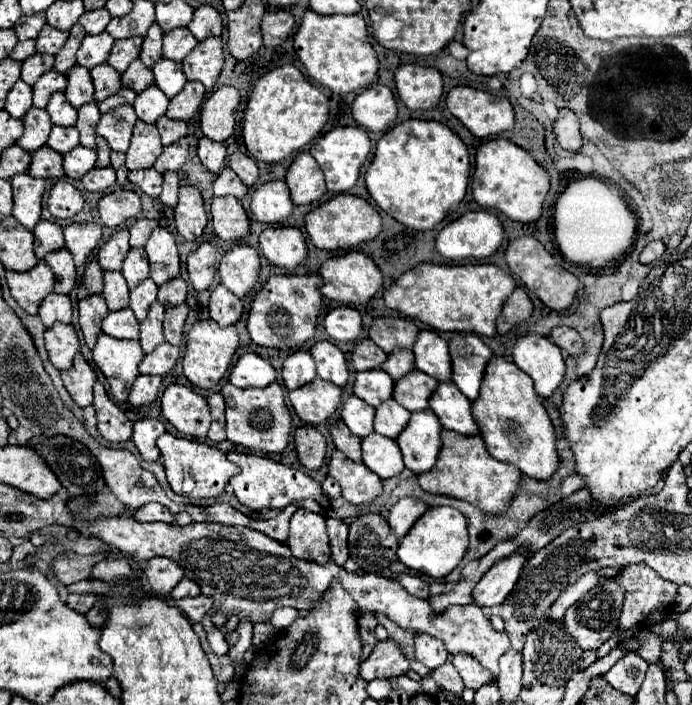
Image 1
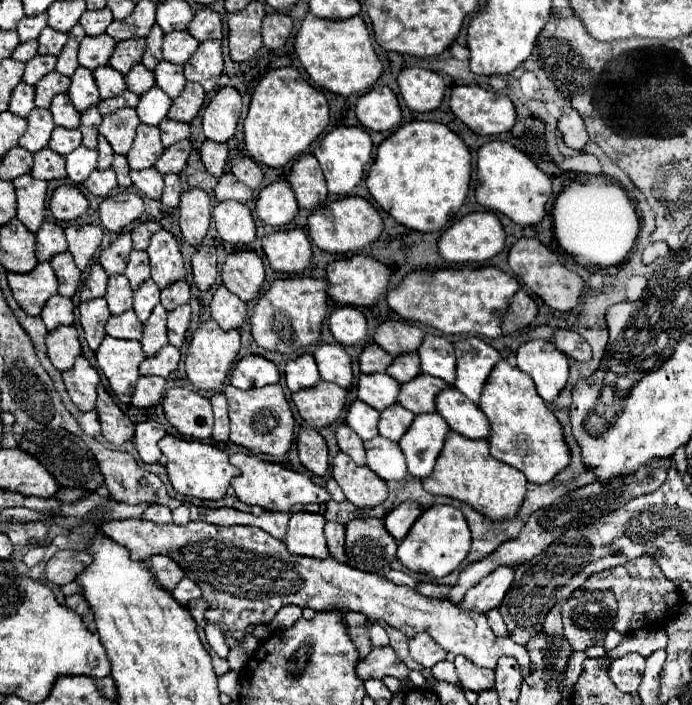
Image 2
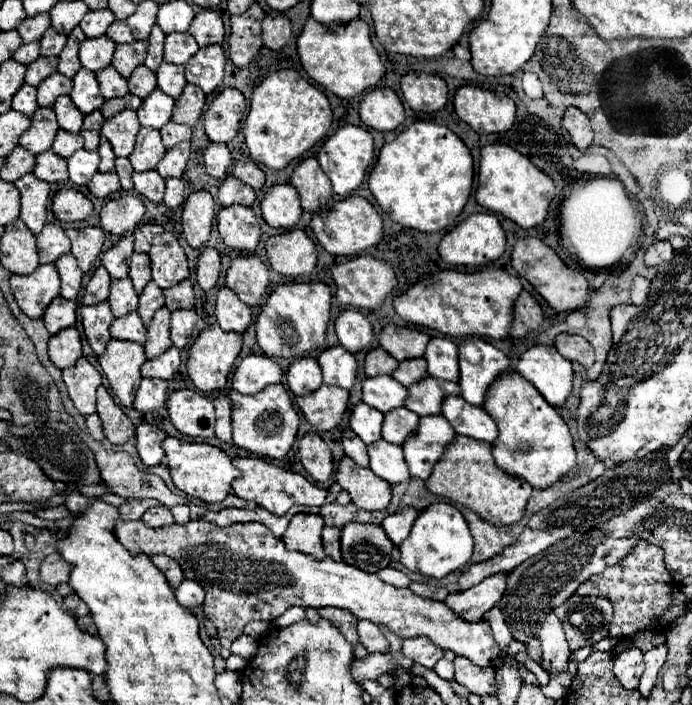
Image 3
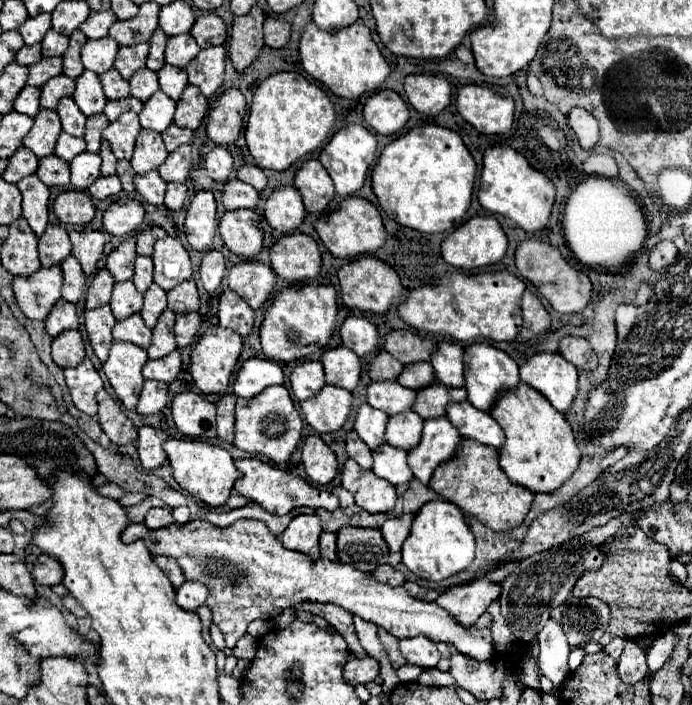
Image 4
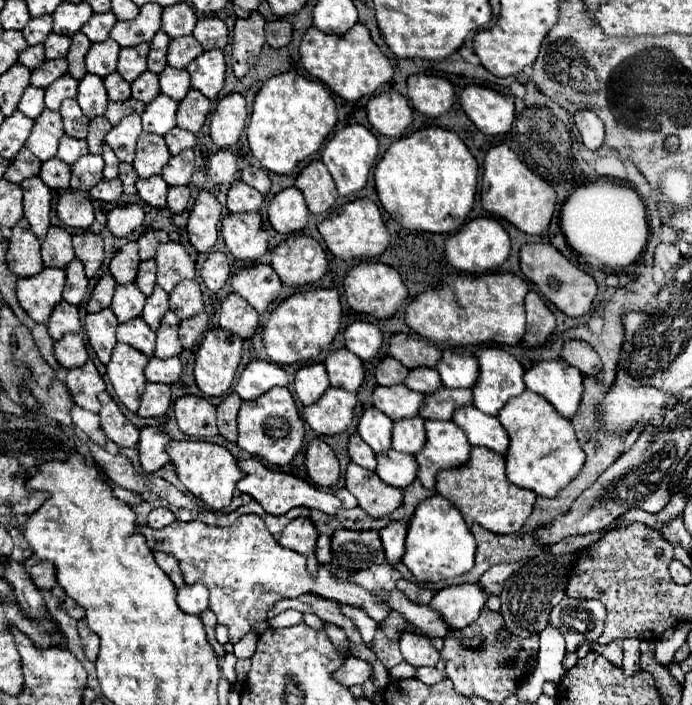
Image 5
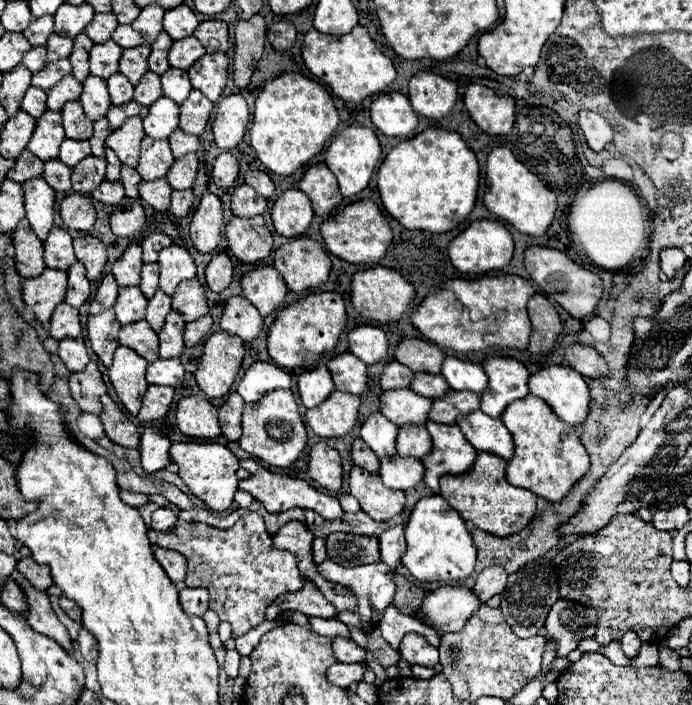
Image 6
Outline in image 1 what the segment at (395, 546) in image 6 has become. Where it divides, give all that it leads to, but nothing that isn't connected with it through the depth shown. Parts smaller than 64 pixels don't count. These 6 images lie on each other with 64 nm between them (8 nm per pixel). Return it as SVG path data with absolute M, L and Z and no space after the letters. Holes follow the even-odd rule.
M400 498L388 512L388 524L398 538L406 536L412 524L428 510L428 504L414 498Z

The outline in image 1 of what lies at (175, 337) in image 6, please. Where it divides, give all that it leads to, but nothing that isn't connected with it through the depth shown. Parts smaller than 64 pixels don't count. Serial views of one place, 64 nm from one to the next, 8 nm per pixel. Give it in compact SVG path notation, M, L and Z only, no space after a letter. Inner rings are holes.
M154 302L152 308L148 310L146 320L140 322L140 346L144 352L152 352L158 344L164 342L162 318L164 318L164 306L160 302Z

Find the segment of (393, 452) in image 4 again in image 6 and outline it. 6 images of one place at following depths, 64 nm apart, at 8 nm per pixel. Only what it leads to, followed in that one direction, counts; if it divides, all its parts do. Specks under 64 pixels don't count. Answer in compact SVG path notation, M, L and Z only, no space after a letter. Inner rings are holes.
M398 454L390 458L380 458L380 478L388 488L408 490L414 488L424 478L424 466L416 458L402 458Z

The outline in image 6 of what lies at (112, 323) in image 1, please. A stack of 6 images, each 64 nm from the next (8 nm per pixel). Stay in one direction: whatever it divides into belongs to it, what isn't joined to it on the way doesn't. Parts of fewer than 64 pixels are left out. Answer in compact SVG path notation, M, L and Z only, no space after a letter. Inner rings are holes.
M138 320L138 322L122 326L118 340L120 340L122 346L132 348L134 352L138 352L148 362L154 362L154 360L158 360L158 340L156 340L156 336L158 334L152 332L152 328L148 328L146 320Z

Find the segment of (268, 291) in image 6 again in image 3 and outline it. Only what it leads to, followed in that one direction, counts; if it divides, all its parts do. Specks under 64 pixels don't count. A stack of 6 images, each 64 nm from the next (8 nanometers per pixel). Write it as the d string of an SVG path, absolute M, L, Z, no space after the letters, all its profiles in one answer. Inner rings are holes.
M242 254L232 258L230 268L224 274L226 286L248 306L258 306L268 290L268 268L254 254Z

